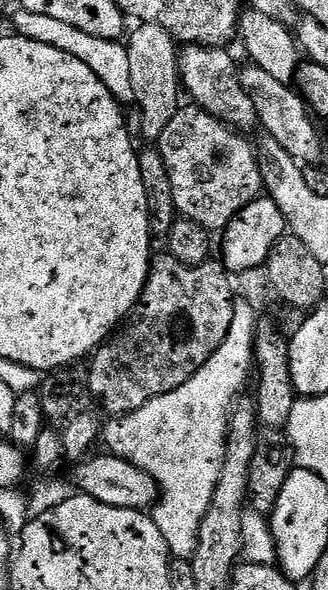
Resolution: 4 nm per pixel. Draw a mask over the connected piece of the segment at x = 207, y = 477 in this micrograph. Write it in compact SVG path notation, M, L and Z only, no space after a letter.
M242 298L235 299L234 313L232 314L232 326L228 326L228 334L224 338L224 342L212 354L212 358L208 358L208 362L204 362L204 366L198 369L196 374L192 374L192 378L188 378L188 382L184 382L178 388L174 388L168 394L160 394L156 398L152 398L144 406L140 406L140 410L128 412L119 415L111 424L107 423L104 428L104 444L106 444L113 455L119 456L122 460L135 464L138 468L144 469L155 482L158 483L158 491L160 493L157 504L152 509L152 519L154 524L160 530L160 534L164 534L164 542L170 548L171 557L179 560L190 560L193 557L196 546L198 545L198 531L200 530L200 522L204 522L204 514L208 514L208 506L212 502L212 494L216 490L216 482L220 478L220 470L224 466L224 458L226 457L226 434L230 426L230 413L239 399L242 387L246 384L246 371L255 367L254 362L254 333L256 331L256 319L254 320L254 308L248 301Z

